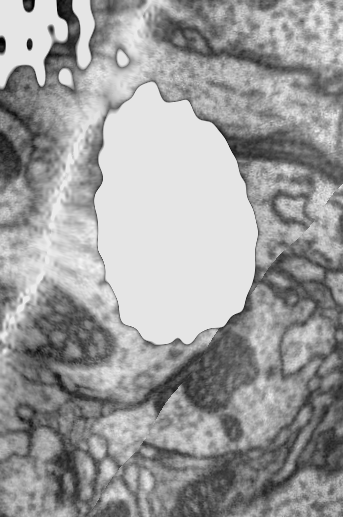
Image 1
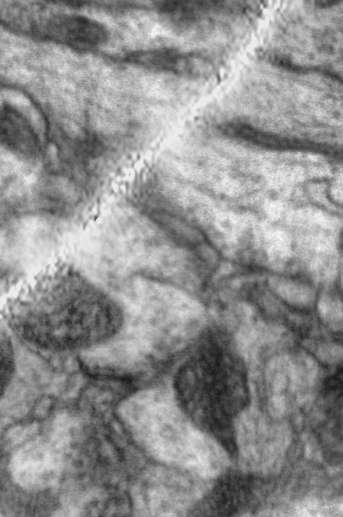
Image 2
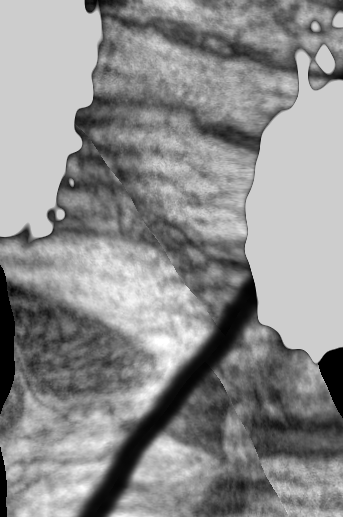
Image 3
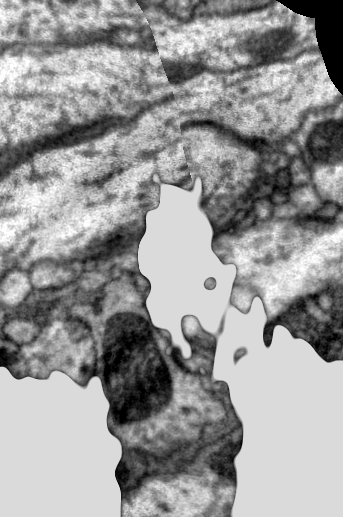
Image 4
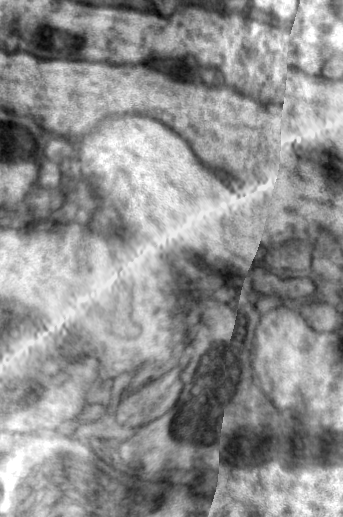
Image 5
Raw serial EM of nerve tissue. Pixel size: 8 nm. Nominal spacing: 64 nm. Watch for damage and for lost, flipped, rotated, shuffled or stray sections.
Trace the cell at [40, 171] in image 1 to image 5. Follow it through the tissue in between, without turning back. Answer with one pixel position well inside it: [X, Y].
[49, 177]

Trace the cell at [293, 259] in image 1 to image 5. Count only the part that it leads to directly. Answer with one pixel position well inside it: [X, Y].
[295, 256]

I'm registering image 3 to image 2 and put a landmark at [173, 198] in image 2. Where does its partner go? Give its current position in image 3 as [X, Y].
[156, 197]

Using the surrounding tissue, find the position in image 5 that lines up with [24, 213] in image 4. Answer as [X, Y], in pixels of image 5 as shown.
[311, 203]

